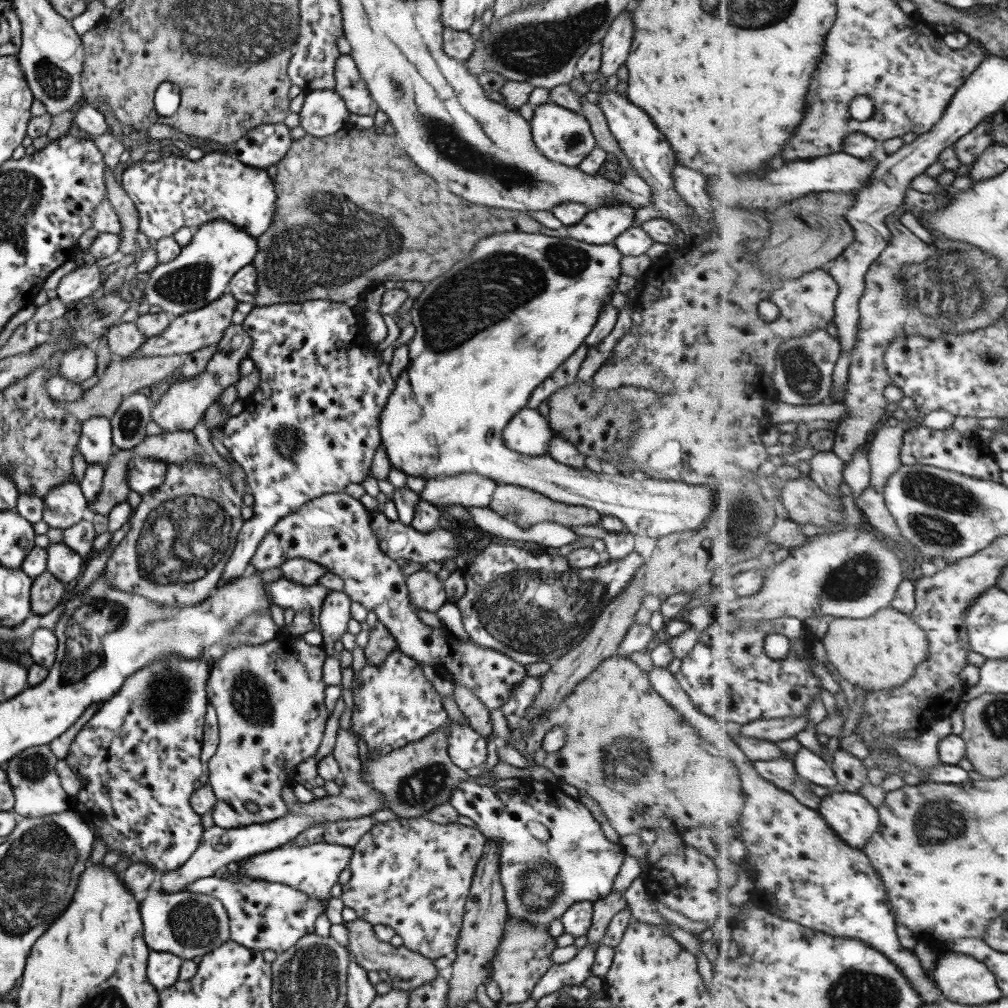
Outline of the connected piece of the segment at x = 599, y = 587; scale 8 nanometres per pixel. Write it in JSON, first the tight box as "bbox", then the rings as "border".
{"bbox":[454,539,643,666],"border":[[[493,539],[487,546],[482,547],[480,552],[477,550],[470,559],[461,562],[460,570],[465,580],[465,593],[454,605],[461,613],[465,633],[474,644],[502,652],[521,666],[535,661],[551,664],[579,644],[579,641],[587,635],[593,621],[597,619],[597,615],[601,613],[601,609],[623,591],[627,581],[636,576],[643,565],[642,556],[631,551],[619,560],[603,556],[591,567],[575,569],[569,567],[563,555],[546,550],[529,552]]]}

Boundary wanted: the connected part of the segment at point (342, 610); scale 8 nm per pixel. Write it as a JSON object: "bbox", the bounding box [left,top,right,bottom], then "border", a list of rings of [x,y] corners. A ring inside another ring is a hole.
{"bbox":[319,590,349,657],"border":[[[328,590],[325,600],[321,602],[319,612],[319,632],[321,634],[321,647],[326,657],[331,657],[335,651],[334,641],[347,630],[349,622],[349,597],[339,590]]]}

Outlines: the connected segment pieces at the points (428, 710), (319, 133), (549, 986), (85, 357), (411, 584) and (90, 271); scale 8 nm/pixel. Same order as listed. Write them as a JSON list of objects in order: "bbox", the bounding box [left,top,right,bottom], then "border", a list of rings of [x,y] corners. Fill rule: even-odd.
[{"bbox":[347,649,447,756],"border":[[[397,649],[389,652],[389,656],[380,666],[368,666],[365,663],[357,675],[353,673],[352,681],[357,681],[358,685],[351,689],[353,706],[350,717],[351,725],[347,730],[353,733],[355,738],[358,736],[363,738],[367,754],[369,751],[379,753],[379,756],[387,754],[407,743],[422,739],[431,730],[443,727],[443,723],[447,721],[440,696],[425,678],[420,666],[411,657]]]},{"bbox":[298,89,349,138],"border":[[[333,89],[314,90],[304,96],[298,118],[307,135],[321,138],[341,129],[349,120],[349,112]]]},{"bbox":[530,945,601,1001],"border":[[[587,945],[578,949],[571,960],[562,963],[553,963],[543,976],[539,978],[537,984],[531,990],[530,998],[537,1001],[546,995],[555,994],[562,986],[579,985],[586,982],[591,975],[591,965],[593,965],[595,949],[601,945]]]},{"bbox":[57,345,97,384],"border":[[[81,345],[81,347],[67,350],[61,356],[57,367],[59,367],[57,375],[61,375],[61,377],[78,384],[95,374],[97,354],[91,348]]]},{"bbox":[406,571,446,613],"border":[[[415,571],[406,577],[410,604],[416,609],[435,613],[446,602],[442,582],[429,571]]]},{"bbox":[55,261,103,304],"border":[[[91,261],[79,268],[74,268],[68,274],[62,276],[55,288],[59,301],[67,304],[91,296],[95,290],[99,290],[103,278],[101,267],[91,265]]]}]

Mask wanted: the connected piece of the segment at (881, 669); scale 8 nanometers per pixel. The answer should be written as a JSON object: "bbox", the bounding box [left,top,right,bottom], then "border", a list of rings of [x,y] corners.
{"bbox":[822,606,930,692],"border":[[[893,606],[866,619],[835,617],[822,642],[841,677],[869,692],[893,689],[913,679],[930,650],[927,632],[911,615]]]}

